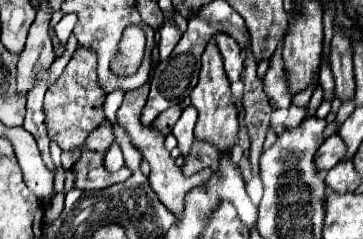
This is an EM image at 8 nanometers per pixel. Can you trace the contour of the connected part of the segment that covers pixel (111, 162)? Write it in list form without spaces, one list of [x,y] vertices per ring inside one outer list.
[[[114,143],[112,149],[108,151],[108,155],[104,157],[104,167],[106,167],[106,171],[110,171],[110,173],[114,173],[114,171],[118,171],[118,169],[124,167],[122,151],[120,151],[120,147],[118,147],[116,143]]]

